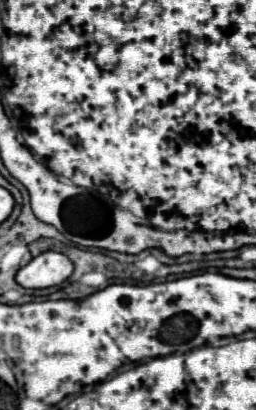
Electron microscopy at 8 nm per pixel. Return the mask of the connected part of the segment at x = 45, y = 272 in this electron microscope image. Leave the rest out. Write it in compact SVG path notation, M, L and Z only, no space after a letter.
M44 251L18 271L16 281L26 289L54 287L66 281L72 275L72 269L72 261L64 253Z

